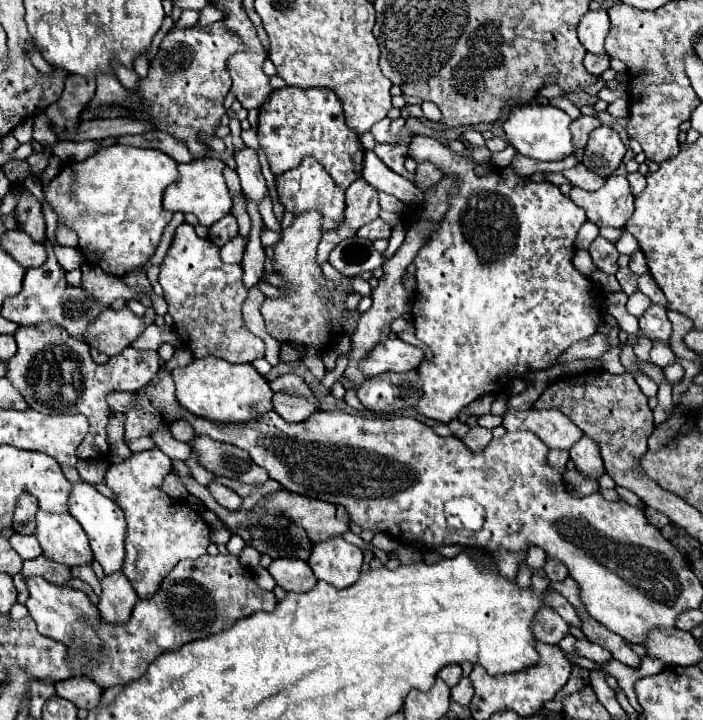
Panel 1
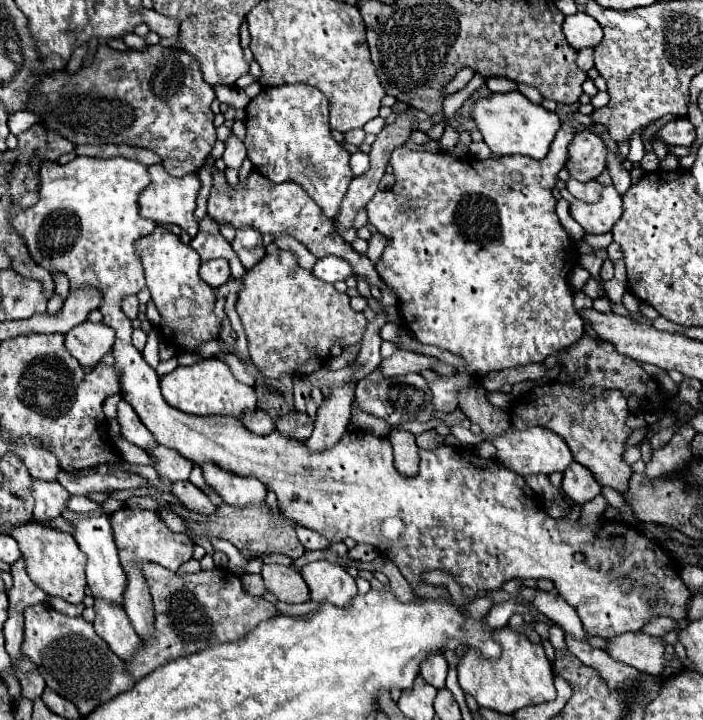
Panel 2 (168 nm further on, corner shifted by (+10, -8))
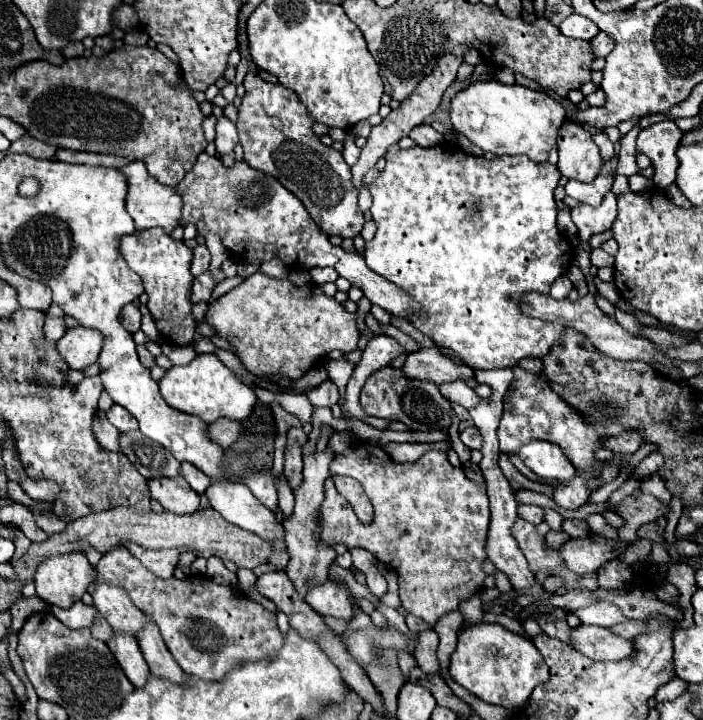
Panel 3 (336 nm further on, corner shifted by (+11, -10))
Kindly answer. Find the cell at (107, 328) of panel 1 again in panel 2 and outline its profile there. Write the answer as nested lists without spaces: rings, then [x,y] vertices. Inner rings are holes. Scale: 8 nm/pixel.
[[[83,322],[65,334],[65,348],[79,360],[81,366],[95,366],[101,356],[111,350],[113,340],[113,328],[105,326],[103,322]]]

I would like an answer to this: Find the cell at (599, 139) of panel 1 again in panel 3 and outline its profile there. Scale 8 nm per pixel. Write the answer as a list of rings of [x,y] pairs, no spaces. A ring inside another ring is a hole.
[[[572,120],[564,122],[558,130],[558,154],[558,170],[562,176],[580,182],[592,182],[604,164],[592,134]]]

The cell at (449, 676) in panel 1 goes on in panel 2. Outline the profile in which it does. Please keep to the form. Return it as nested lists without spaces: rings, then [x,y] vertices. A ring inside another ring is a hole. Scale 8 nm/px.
[[[441,652],[431,654],[427,660],[421,662],[419,674],[431,686],[443,688],[445,686],[445,676],[447,676],[447,660],[445,660],[445,656]]]

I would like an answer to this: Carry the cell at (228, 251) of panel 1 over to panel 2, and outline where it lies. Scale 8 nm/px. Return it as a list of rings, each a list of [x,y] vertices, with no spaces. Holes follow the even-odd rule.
[[[209,260],[209,262],[203,262],[201,264],[201,270],[199,270],[199,276],[205,284],[209,284],[211,288],[219,288],[221,284],[225,284],[229,278],[231,278],[231,272],[229,272],[229,262],[227,260]]]

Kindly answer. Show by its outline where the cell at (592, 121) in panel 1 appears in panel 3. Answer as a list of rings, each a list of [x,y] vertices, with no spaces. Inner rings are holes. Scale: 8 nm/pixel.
[[[448,142],[432,146],[432,148],[416,146],[412,150],[400,150],[396,154],[386,154],[384,158],[386,158],[386,168],[380,172],[378,180],[372,186],[368,186],[372,192],[370,212],[372,212],[372,220],[378,224],[378,230],[376,230],[376,236],[370,242],[366,242],[364,260],[372,272],[384,276],[388,282],[402,288],[406,294],[410,294],[414,298],[414,302],[418,302],[422,306],[422,314],[412,316],[412,326],[416,330],[420,330],[422,334],[426,334],[428,338],[432,338],[438,346],[454,350],[464,360],[464,364],[474,370],[512,368],[522,358],[544,358],[550,352],[552,344],[556,344],[556,340],[560,340],[564,330],[558,324],[534,320],[526,314],[520,314],[520,298],[530,290],[538,292],[538,294],[548,294],[554,280],[558,276],[562,276],[566,272],[566,268],[570,268],[570,264],[572,264],[574,248],[556,226],[558,206],[554,202],[554,188],[558,186],[558,180],[560,180],[558,168],[552,166],[548,160],[532,162],[528,156],[522,156],[522,154],[520,156],[498,156],[494,160],[476,158],[476,156],[464,154],[458,146],[450,146]]]

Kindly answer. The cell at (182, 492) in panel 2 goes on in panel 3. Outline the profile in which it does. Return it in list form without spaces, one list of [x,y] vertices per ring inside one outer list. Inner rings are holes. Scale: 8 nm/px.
[[[182,476],[176,478],[152,478],[148,480],[150,494],[156,498],[164,510],[172,514],[194,514],[200,510],[200,496],[184,482]]]

